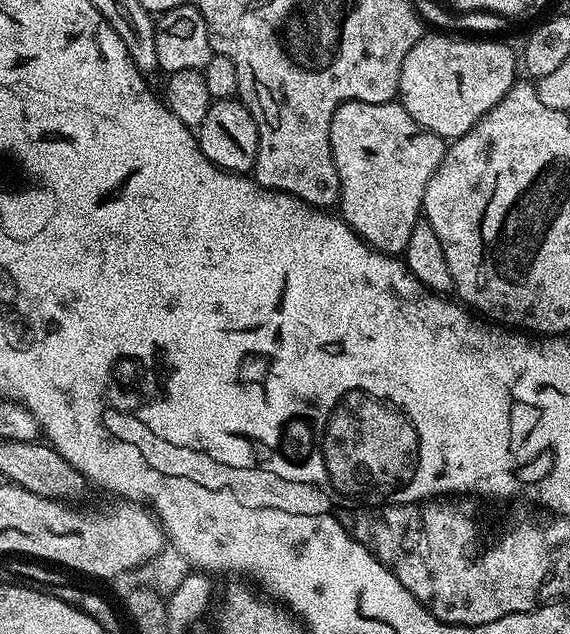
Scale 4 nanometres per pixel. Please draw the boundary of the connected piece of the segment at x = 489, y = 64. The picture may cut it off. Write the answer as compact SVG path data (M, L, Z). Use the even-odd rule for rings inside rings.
M421 35L420 40L406 54L406 62L402 62L400 75L399 103L418 122L420 128L444 137L445 141L457 140L466 134L483 118L490 109L502 102L504 95L510 91L518 80L518 56L496 38L457 38L452 36Z

